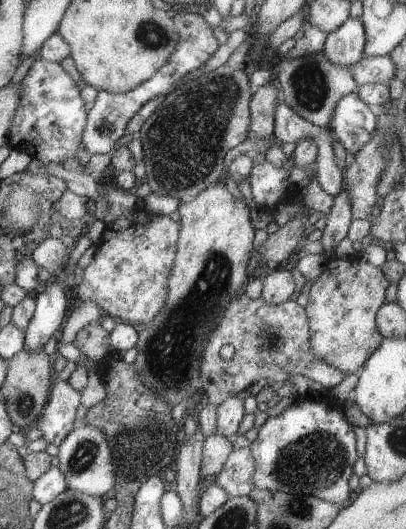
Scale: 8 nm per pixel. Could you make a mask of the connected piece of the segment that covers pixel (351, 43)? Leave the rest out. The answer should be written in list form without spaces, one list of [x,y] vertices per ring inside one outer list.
[[[348,17],[338,28],[326,34],[326,40],[323,46],[323,52],[331,63],[351,67],[363,58],[364,29],[359,19]]]

